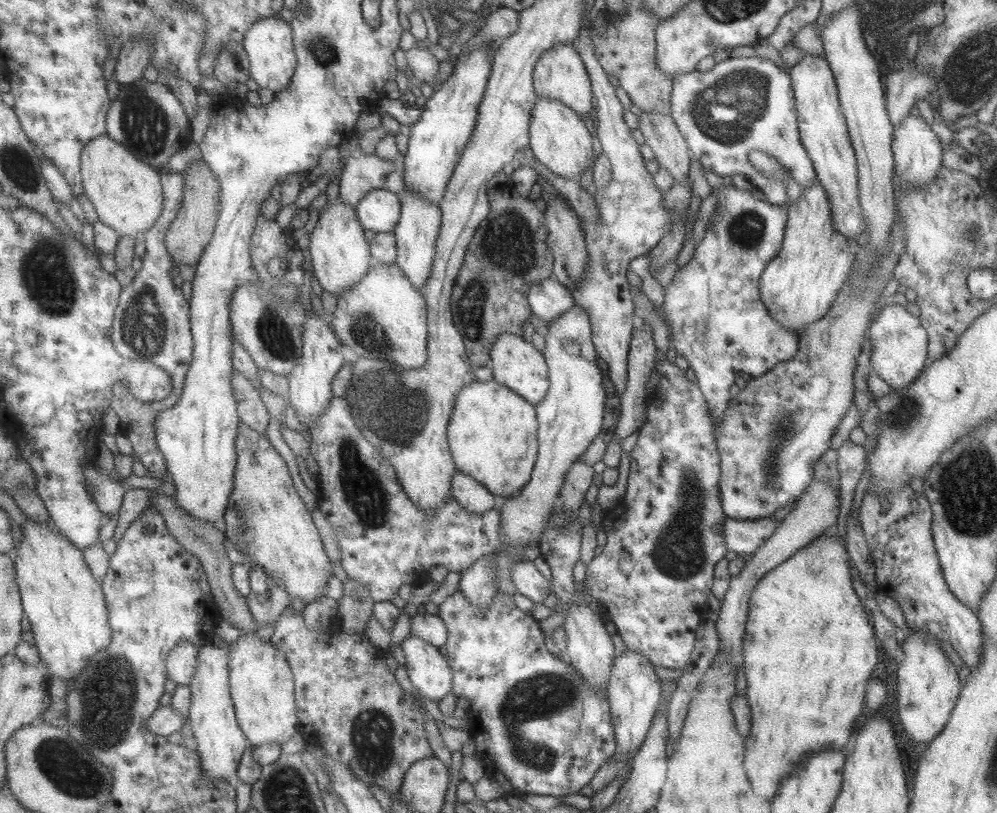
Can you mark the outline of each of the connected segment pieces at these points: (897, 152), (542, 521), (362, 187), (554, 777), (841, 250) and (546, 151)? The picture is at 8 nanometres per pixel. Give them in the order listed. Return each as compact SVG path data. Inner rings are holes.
M907 115L899 126L894 127L890 149L894 160L894 176L900 180L904 186L923 186L929 184L942 167L942 150L939 139L930 129L930 126L923 121L921 116L913 117Z
M579 306L569 308L553 323L547 324L542 356L548 369L547 395L535 405L538 424L538 452L530 479L519 492L503 501L500 508L498 534L504 546L516 548L518 544L538 543L542 531L548 526L548 518L554 512L566 472L587 451L589 444L601 430L603 418L602 375L597 368L597 353L591 343L591 326L585 310Z
M359 137L345 139L337 147L345 162L339 178L339 195L344 199L344 202L357 207L361 199L365 198L371 189L385 189L397 194L402 194L405 191L405 155L400 155L395 160L385 160L377 154L367 154L361 151Z
M453 592L447 596L445 601L438 605L436 615L441 618L446 626L447 638L445 658L452 669L452 693L456 696L463 696L469 703L467 710L467 729L472 733L474 742L474 752L478 756L485 768L485 773L495 781L499 791L503 796L522 795L525 793L541 794L541 796L564 796L567 794L578 793L581 787L587 786L595 771L613 755L616 749L612 718L609 714L609 707L606 697L606 688L604 690L592 690L586 682L580 679L580 676L572 669L572 666L551 654L544 643L544 634L540 629L538 620L533 619L530 612L523 612L513 602L511 597L499 595L496 593L487 608L476 608L461 593Z
M818 182L802 189L802 195L790 202L787 212L781 248L765 265L758 289L761 303L769 315L799 338L803 328L824 317L837 292L848 280L855 246L833 230L829 201Z
M540 96L531 110L528 146L537 162L549 168L549 172L563 178L579 179L593 158L591 134L579 118L573 110L561 105L561 102Z

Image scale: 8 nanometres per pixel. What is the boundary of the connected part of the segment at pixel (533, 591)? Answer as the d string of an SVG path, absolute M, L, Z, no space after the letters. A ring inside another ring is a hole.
M533 561L514 562L511 567L511 578L516 592L529 598L531 602L543 602L550 594L549 582L535 569Z

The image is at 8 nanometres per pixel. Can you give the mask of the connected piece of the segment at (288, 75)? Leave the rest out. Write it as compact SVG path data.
M267 17L258 20L247 32L244 47L252 60L252 78L261 88L280 93L292 84L298 67L293 27L283 17Z

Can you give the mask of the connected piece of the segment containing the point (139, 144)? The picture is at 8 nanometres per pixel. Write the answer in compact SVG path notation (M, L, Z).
M145 79L121 86L122 91L108 113L107 132L143 162L164 169L171 156L185 149L191 140L191 118L180 98L165 83Z

